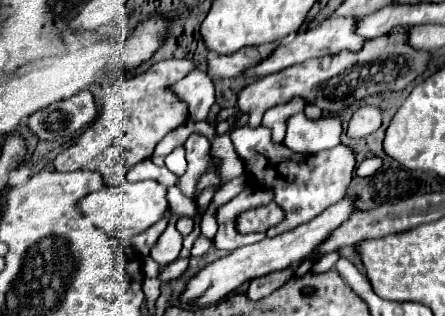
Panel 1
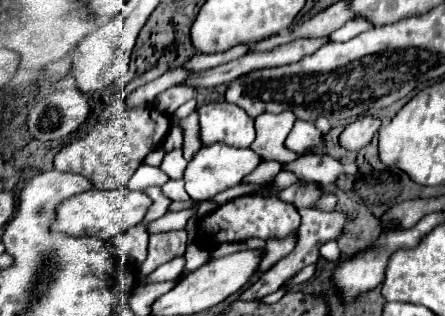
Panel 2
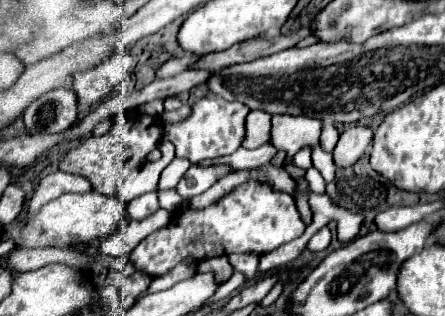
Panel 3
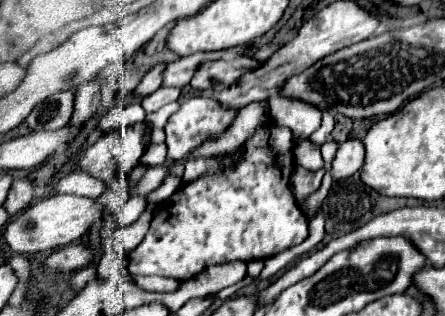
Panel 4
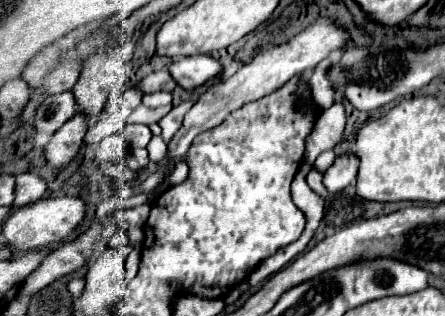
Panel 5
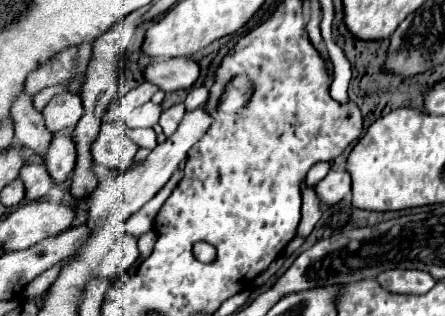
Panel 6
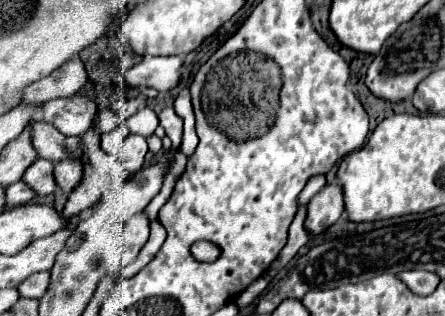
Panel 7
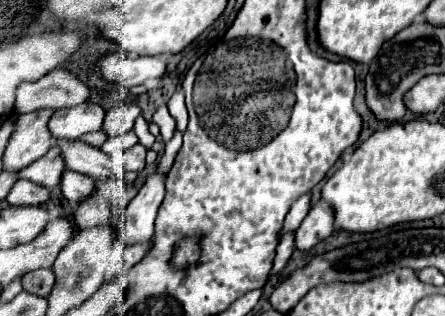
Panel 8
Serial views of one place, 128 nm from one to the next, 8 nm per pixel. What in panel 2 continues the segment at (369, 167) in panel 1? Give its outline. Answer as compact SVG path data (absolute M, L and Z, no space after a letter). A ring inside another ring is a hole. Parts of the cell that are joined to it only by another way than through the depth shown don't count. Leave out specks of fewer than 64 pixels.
M312 154L312 156L302 156L290 164L282 166L284 170L292 172L298 176L298 180L304 182L316 182L320 186L328 186L336 182L340 174L358 175L358 165L356 162L350 164L340 164L328 154Z

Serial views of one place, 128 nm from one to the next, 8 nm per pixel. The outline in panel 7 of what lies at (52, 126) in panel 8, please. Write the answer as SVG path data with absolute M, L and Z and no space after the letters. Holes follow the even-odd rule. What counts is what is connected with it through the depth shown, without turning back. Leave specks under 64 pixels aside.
M80 94L70 98L54 98L42 106L44 120L54 124L64 136L84 134L96 116L96 104Z

